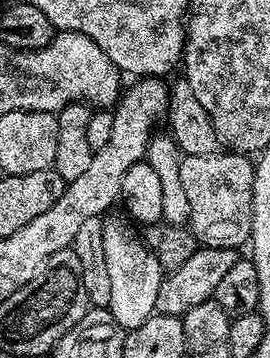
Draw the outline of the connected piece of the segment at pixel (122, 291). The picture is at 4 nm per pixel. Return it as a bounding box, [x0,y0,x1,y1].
[102,215,164,330]

